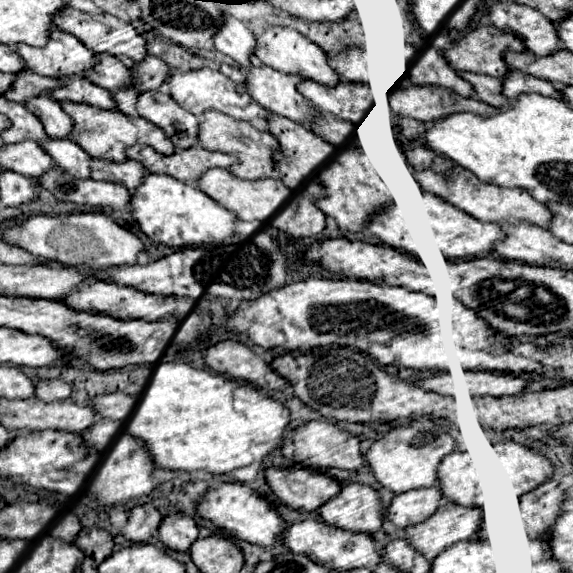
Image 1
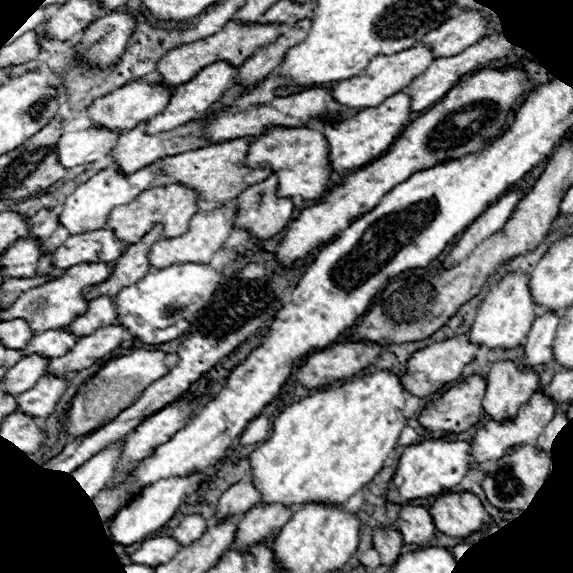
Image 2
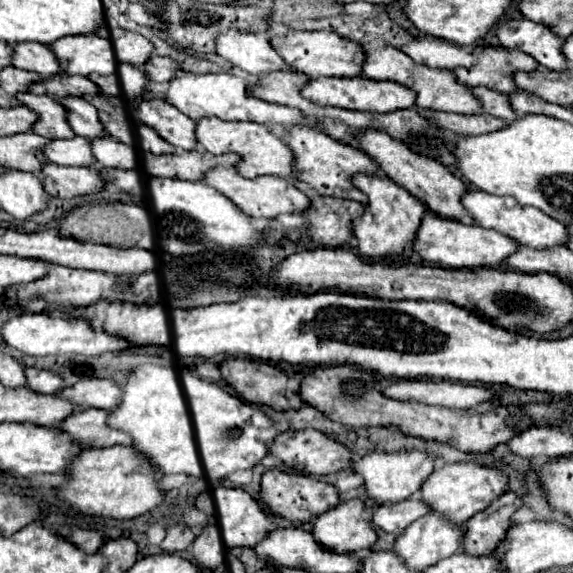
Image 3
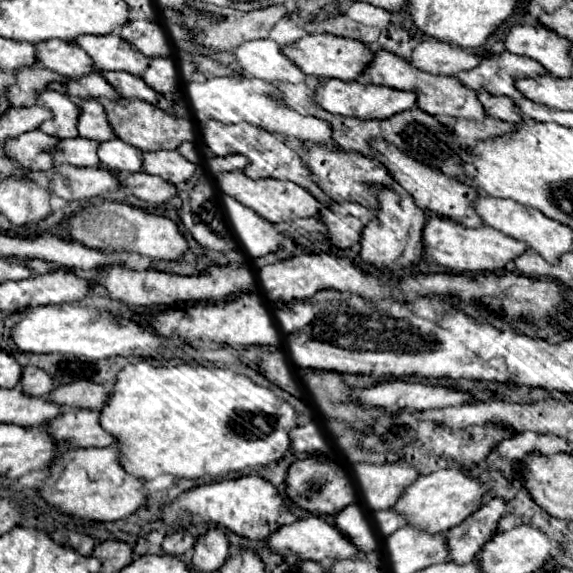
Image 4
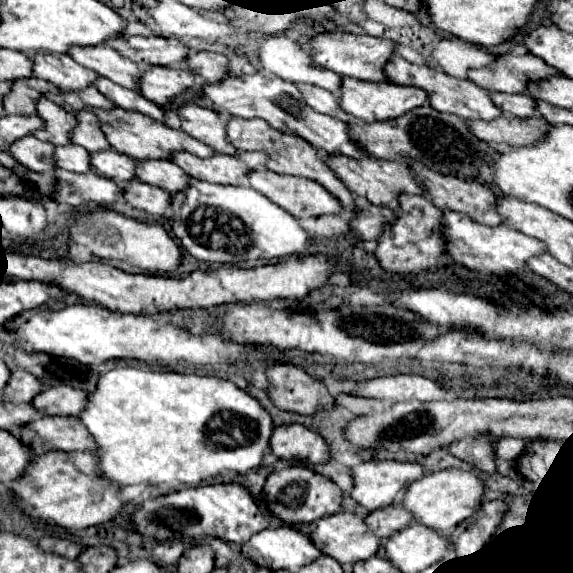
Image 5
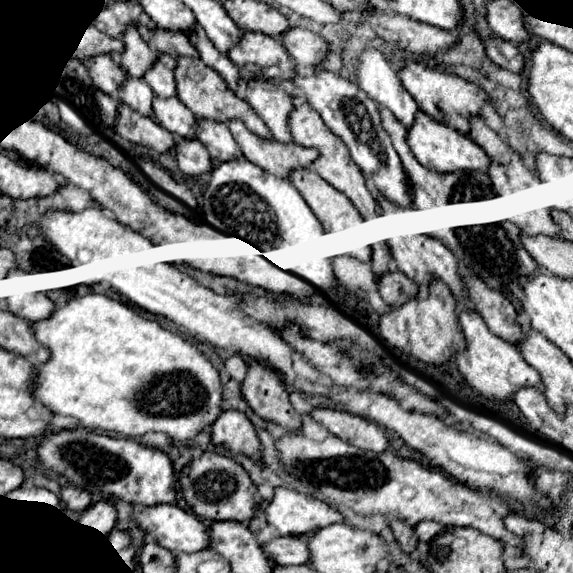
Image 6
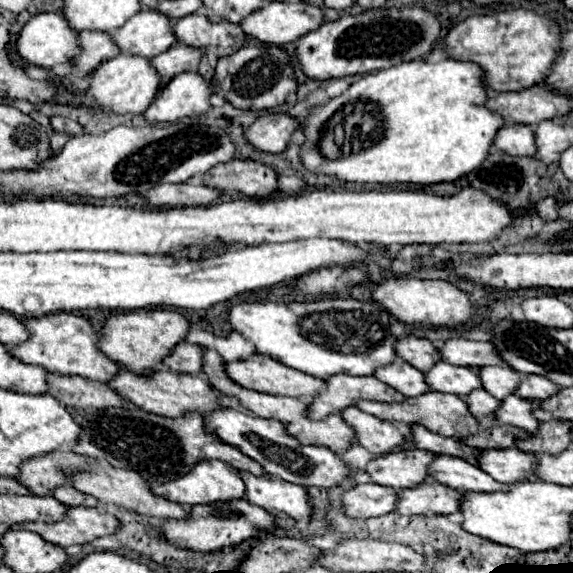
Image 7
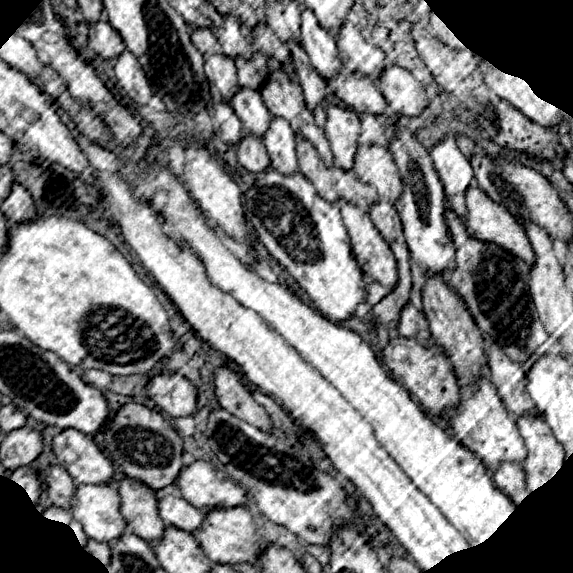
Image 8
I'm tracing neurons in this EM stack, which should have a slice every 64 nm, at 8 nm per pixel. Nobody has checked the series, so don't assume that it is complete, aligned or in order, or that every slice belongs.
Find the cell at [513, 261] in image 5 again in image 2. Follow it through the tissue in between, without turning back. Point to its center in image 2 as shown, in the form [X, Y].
[356, 141]

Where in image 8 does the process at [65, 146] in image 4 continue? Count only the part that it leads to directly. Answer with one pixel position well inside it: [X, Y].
[220, 71]

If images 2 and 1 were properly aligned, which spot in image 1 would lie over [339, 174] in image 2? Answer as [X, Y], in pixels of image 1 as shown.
[384, 241]

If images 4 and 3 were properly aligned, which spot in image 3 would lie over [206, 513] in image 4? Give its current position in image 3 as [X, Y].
[206, 515]

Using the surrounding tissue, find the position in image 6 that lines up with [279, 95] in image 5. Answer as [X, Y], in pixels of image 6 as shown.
[348, 98]

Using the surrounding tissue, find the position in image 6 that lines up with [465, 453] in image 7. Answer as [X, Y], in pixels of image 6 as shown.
[208, 48]

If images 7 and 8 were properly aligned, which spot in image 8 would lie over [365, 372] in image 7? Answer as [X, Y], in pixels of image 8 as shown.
[299, 172]

